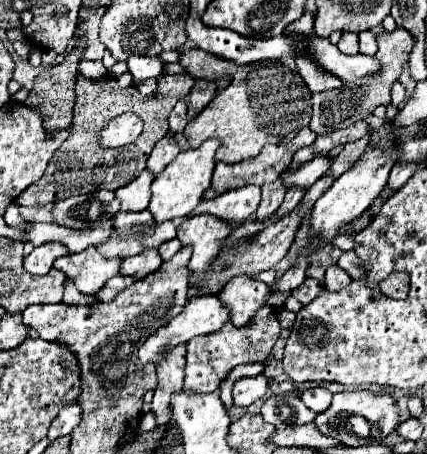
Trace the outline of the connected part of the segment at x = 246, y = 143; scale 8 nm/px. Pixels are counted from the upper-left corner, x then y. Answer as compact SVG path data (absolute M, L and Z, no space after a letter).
M190 49L182 55L180 63L188 69L194 79L214 79L214 77L232 77L232 83L220 91L210 105L192 119L184 137L190 147L200 147L208 137L218 137L222 141L216 159L224 163L240 163L242 159L256 157L266 143L290 143L302 127L308 127L312 119L312 91L306 87L292 59L284 61L258 61L250 65L236 65L224 61L208 51Z

